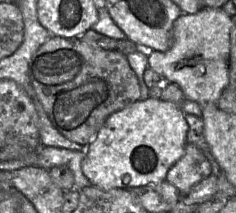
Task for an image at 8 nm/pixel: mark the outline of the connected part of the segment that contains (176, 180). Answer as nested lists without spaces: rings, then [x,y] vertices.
[[[187,142],[184,155],[170,168],[166,181],[182,193],[211,174],[211,164],[203,152],[194,144]]]

